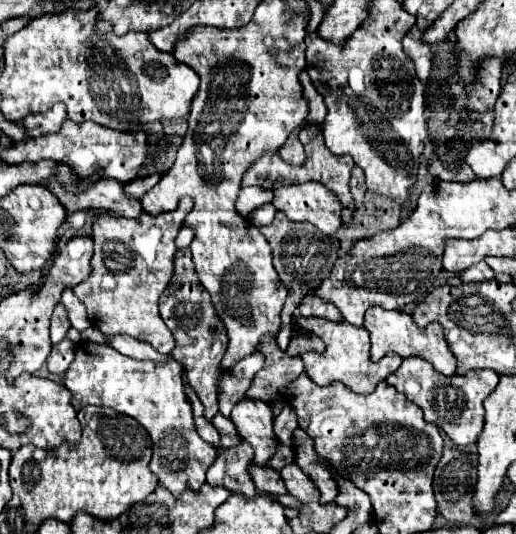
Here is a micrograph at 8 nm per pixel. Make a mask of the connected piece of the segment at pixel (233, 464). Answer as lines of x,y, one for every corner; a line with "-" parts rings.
222,437
222,445
220,449
234,449
238,453
220,453
218,461
214,461
214,465
208,469
208,477
206,481
212,487
224,487
236,495
244,495
244,497
254,497
256,495
256,487
254,481
250,477
250,463
254,459
254,451
252,447
242,441
242,439
232,439
232,437

